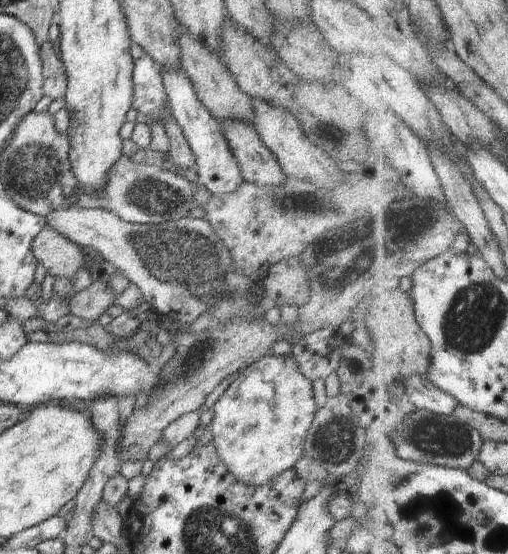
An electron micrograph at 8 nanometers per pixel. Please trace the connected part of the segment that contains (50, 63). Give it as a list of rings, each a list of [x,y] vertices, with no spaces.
[[[43,43],[39,47],[40,59],[42,61],[42,73],[44,77],[43,93],[52,101],[64,97],[67,91],[67,74],[60,58],[56,44]]]

